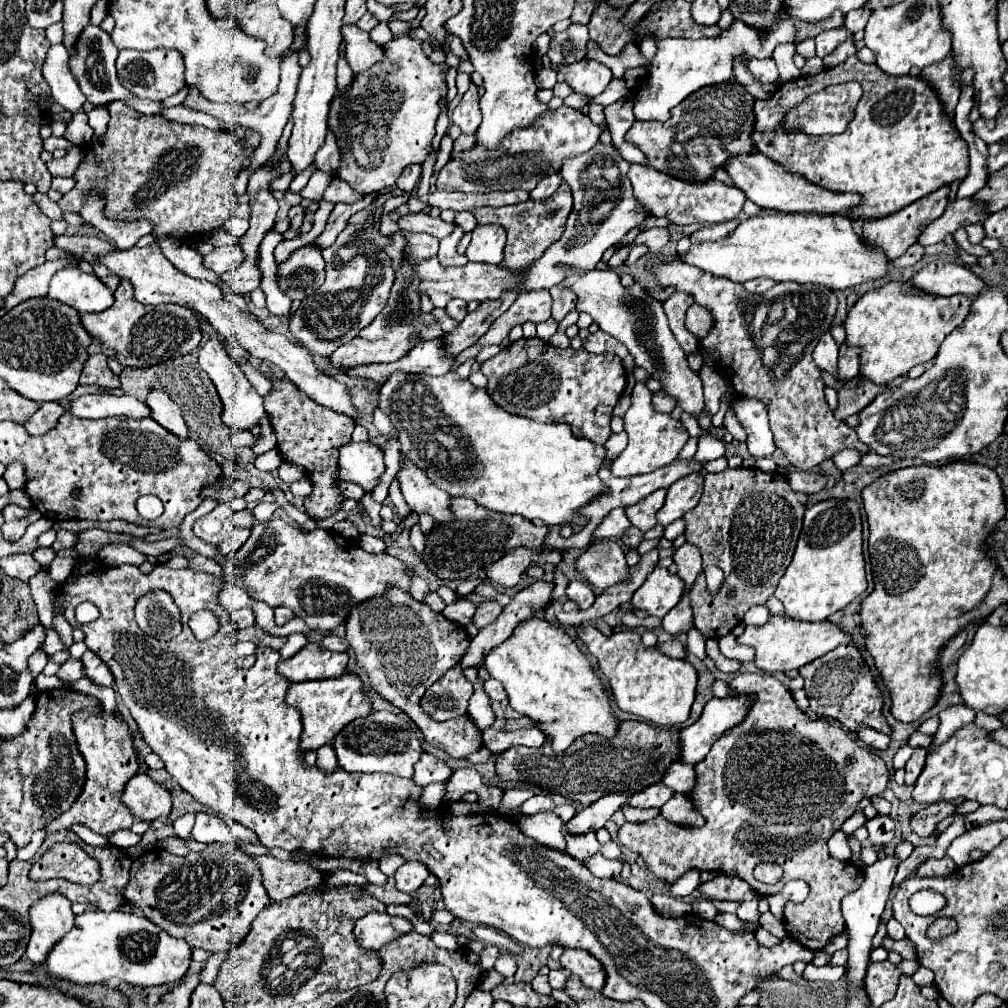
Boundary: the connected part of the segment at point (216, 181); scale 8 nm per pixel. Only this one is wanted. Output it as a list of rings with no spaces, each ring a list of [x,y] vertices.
[[[120,101],[110,103],[108,111],[112,117],[106,133],[84,147],[84,157],[74,173],[76,185],[58,201],[62,211],[80,213],[82,203],[86,203],[86,195],[90,195],[90,191],[98,191],[98,195],[106,199],[106,215],[110,215],[110,219],[150,219],[154,235],[188,239],[190,235],[196,237],[226,223],[238,207],[234,183],[244,159],[250,155],[250,149],[242,145],[232,131],[212,131],[200,125],[168,121],[158,115],[142,115]]]

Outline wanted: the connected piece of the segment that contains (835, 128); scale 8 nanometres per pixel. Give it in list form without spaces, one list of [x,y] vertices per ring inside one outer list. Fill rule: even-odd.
[[[846,81],[846,83],[840,83],[840,85],[826,87],[824,91],[810,95],[802,105],[798,105],[796,109],[792,109],[788,113],[788,117],[786,117],[784,127],[786,129],[798,127],[798,129],[802,129],[804,133],[810,133],[810,135],[842,133],[846,129],[848,121],[852,119],[854,107],[856,107],[856,103],[858,103],[860,97],[862,97],[862,89],[860,89],[858,81]]]

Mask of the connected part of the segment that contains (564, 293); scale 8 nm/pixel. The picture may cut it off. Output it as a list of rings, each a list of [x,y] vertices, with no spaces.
[[[558,285],[550,289],[550,295],[554,299],[554,305],[552,305],[552,317],[560,323],[576,305],[576,297],[572,295],[570,289],[560,289]]]

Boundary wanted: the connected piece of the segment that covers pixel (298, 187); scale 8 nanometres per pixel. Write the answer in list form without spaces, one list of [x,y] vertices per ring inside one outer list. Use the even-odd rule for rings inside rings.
[[[312,163],[307,169],[296,174],[289,189],[294,193],[299,193],[307,184],[314,170],[316,170],[316,165],[315,163]]]

